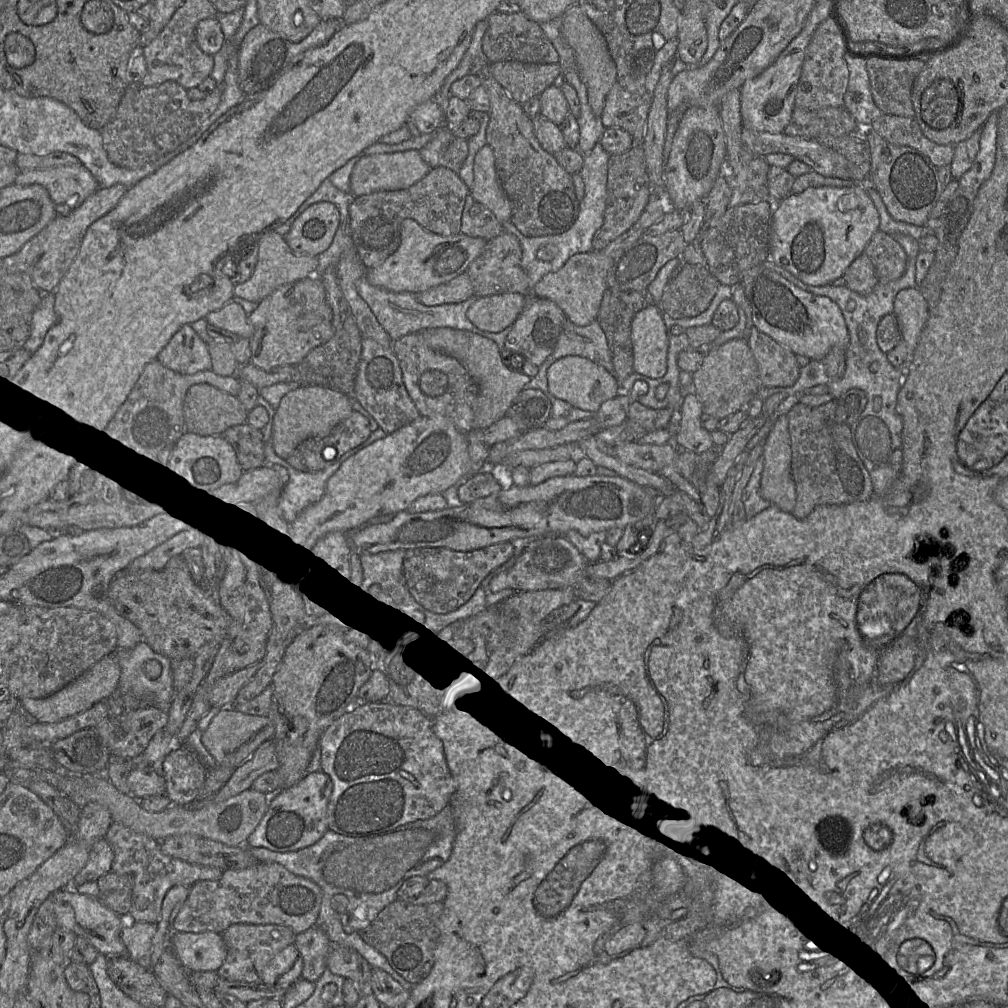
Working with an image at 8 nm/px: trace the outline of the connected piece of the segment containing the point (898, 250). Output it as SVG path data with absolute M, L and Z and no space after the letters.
M878 229L867 243L864 253L871 260L878 282L900 278L906 270L907 254L891 235Z

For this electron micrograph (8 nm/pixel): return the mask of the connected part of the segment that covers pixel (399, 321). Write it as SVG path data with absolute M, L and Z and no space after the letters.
M365 275L357 281L357 292L370 307L380 325L385 329L393 341L396 341L404 335L410 333L419 333L424 329L449 327L458 330L470 331L493 340L498 345L500 354L502 354L502 350L506 349L505 340L512 328L511 326L508 326L499 333L492 333L478 329L467 318L466 313L469 307L479 298L476 295L473 295L460 303L426 306L419 301L418 297L414 293L397 293L371 285Z

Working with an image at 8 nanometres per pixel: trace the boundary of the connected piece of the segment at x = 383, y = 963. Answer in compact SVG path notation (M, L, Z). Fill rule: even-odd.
M450 803L437 815L425 820L418 820L397 827L383 835L368 837L347 837L328 830L315 844L292 852L276 852L262 847L249 847L258 862L278 863L289 872L315 882L322 890L323 900L315 927L323 930L331 943L340 944L356 950L372 968L379 968L388 973L405 990L411 991L414 984L406 981L389 964L387 959L375 948L367 944L361 932L389 904L397 901L397 892L403 883L414 876L426 876L442 866L450 857L455 840L455 823Z

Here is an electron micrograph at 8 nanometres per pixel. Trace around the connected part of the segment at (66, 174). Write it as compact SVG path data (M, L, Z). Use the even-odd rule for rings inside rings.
M81 163L19 171L14 184L44 187L57 215L61 216L70 214L99 188L91 172Z

